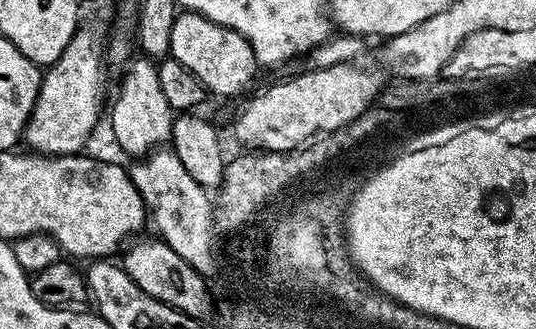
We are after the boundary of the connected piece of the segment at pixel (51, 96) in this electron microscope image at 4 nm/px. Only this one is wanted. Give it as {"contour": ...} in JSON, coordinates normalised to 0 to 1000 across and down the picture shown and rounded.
{"contour":[[[147,76],[144,97],[134,109],[127,146],[80,222],[78,261],[71,274],[71,301],[56,343],[56,368],[49,374],[45,432],[58,459],[80,474],[106,474],[112,468],[142,468],[168,419],[168,404],[183,383],[183,356],[192,356],[190,295],[198,286],[198,213],[194,198],[194,91],[183,79]]]}

